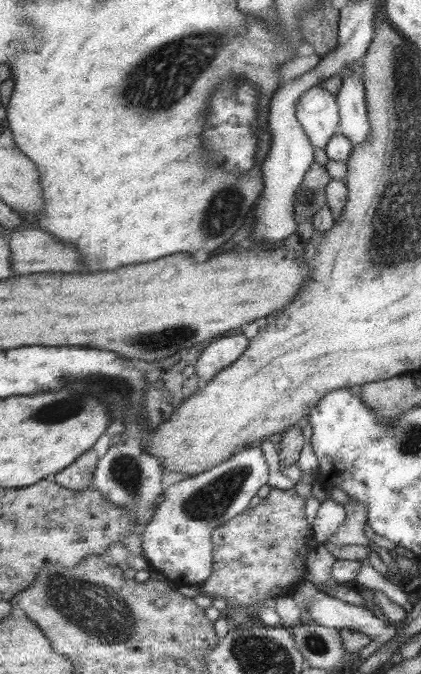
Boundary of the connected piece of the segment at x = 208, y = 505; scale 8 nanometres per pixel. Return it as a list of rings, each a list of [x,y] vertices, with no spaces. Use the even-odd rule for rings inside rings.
[[[249,446],[231,454],[219,465],[211,466],[199,474],[193,474],[182,481],[175,482],[162,490],[158,496],[157,506],[147,526],[141,532],[141,556],[153,566],[154,571],[160,572],[166,580],[175,586],[199,585],[211,572],[211,532],[227,520],[241,514],[257,490],[267,484],[267,464],[259,446]]]

